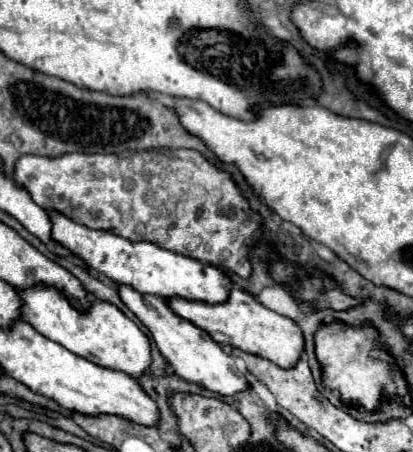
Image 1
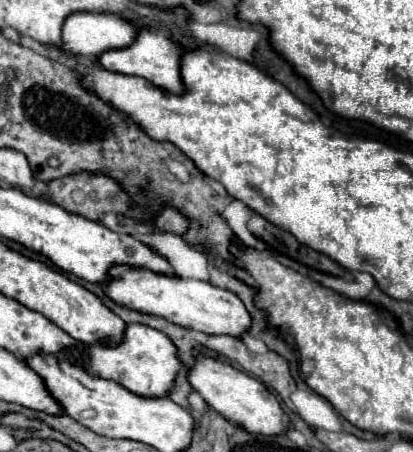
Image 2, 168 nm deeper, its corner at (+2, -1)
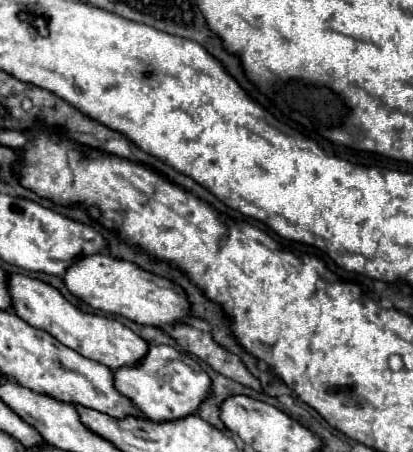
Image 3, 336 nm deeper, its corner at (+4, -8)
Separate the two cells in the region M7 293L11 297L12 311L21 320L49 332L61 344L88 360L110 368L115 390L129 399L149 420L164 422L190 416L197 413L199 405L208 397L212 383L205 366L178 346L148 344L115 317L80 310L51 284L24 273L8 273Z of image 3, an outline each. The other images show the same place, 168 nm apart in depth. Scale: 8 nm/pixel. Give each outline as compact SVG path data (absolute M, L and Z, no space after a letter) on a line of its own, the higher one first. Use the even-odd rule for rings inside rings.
M8 273L7 293L11 297L11 309L21 320L35 328L49 332L53 338L72 350L95 360L115 371L116 368L134 366L145 356L148 342L139 337L129 327L113 316L88 313L80 310L65 299L65 296L51 284L38 278L30 278L24 273Z
M148 344L148 350L134 366L116 368L113 371L114 388L129 399L144 417L154 422L176 420L198 411L199 405L208 397L211 388L210 376L194 356L178 346Z

